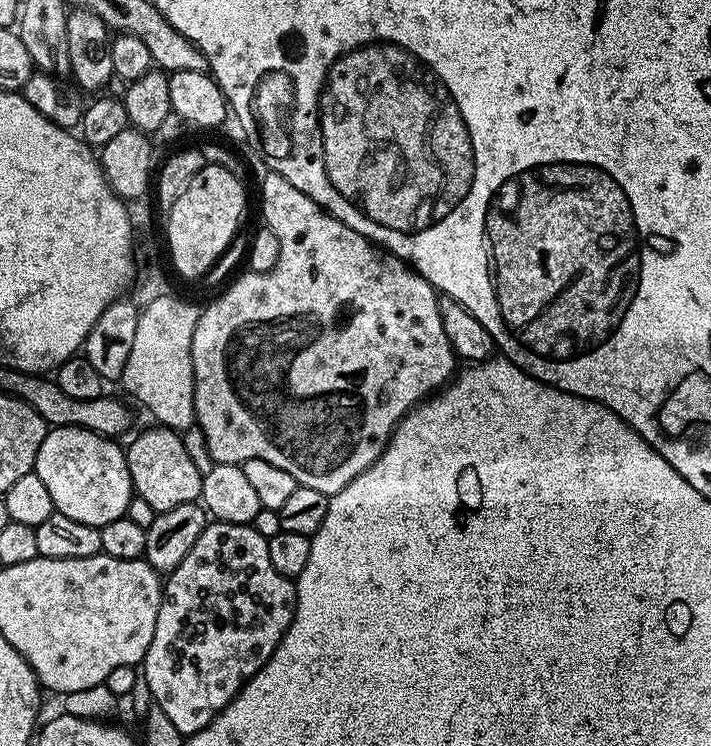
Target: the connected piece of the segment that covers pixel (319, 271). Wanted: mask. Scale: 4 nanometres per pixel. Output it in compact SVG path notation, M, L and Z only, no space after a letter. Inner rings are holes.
M265 172L264 181L260 184L260 196L264 199L260 204L260 212L264 215L263 223L267 228L278 234L280 257L268 272L245 271L245 276L238 277L208 309L200 312L200 320L196 323L192 339L196 424L212 455L212 464L243 466L248 460L262 458L262 462L270 462L270 466L279 466L286 470L286 474L294 474L299 487L313 488L331 498L350 486L354 478L361 476L381 456L400 421L417 404L453 379L458 357L450 346L450 338L446 338L446 330L442 330L438 293L426 277L379 244L350 230L350 226L318 207L309 196L302 194L302 190L286 182L286 178L282 178L277 172Z

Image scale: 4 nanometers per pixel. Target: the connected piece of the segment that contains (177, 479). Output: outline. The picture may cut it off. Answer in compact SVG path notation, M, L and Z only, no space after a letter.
M151 426L141 436L132 440L132 445L127 445L128 469L132 479L135 495L140 496L159 514L174 510L174 506L194 504L200 500L202 490L202 468L196 465L194 457L188 453L184 440L179 431L163 426Z

